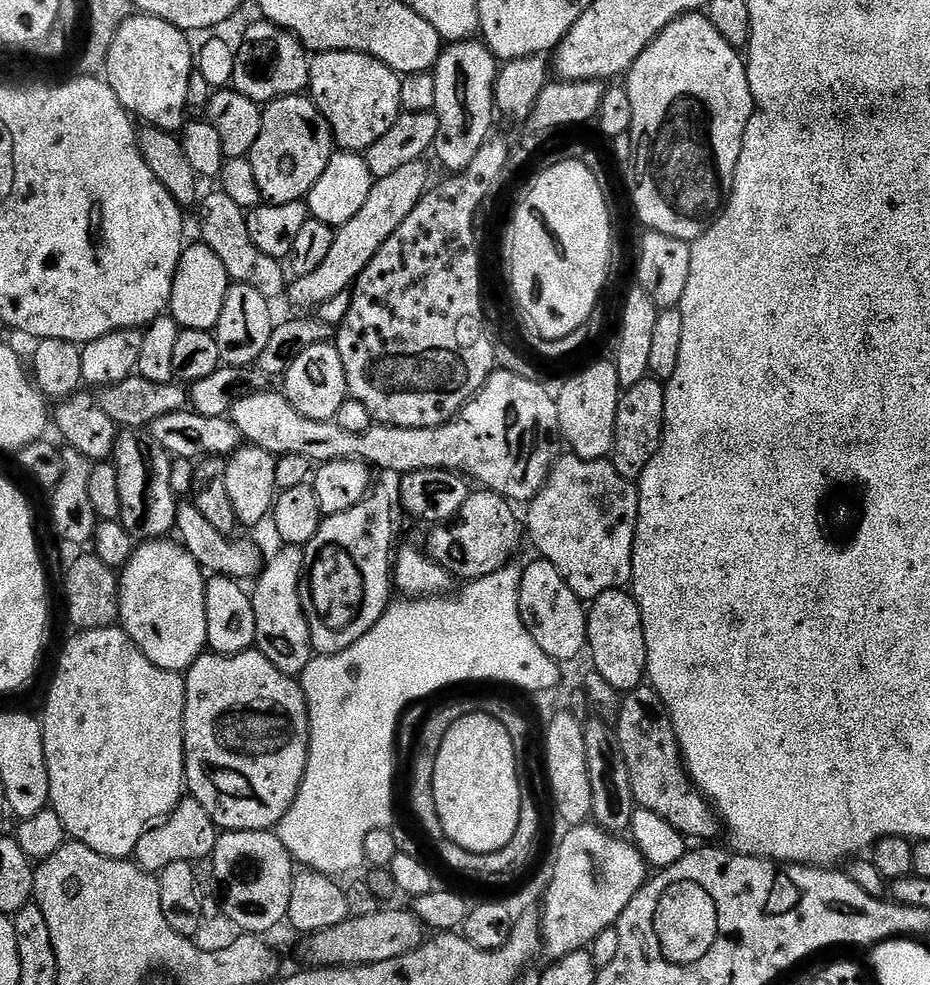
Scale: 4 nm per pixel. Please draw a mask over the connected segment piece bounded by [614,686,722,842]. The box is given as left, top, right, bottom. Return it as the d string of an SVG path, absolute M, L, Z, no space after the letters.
M650 686L623 693L614 727L622 758L626 758L626 770L630 770L630 790L637 805L654 810L658 818L666 818L686 838L715 841L712 839L722 832L722 821L712 801L697 788L684 766L672 716L660 695Z

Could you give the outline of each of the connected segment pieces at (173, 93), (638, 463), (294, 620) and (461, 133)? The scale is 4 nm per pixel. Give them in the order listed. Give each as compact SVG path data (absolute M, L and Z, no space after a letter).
M134 14L129 20L122 22L114 43L110 45L110 58L106 58L103 75L106 83L114 90L118 102L122 102L124 109L137 121L145 120L145 125L175 134L183 129L189 119L188 95L194 71L194 44L192 48L188 40L191 40L189 33L157 16Z
M646 378L638 386L623 389L618 402L618 414L614 422L614 442L610 462L622 478L633 482L650 466L650 458L658 454L664 437L664 415L666 414L666 394L664 384L659 380Z
M280 546L277 552L267 557L260 575L254 580L250 588L252 605L254 606L254 622L256 623L255 647L278 670L282 670L287 676L296 678L303 672L304 667L313 658L312 639L310 638L310 626L306 622L306 614L302 610L300 601L300 579L304 573L304 549L300 546Z
M478 40L455 41L447 45L436 60L432 71L437 87L433 111L439 126L432 152L449 173L455 174L470 166L493 133L499 69L496 57L486 44Z

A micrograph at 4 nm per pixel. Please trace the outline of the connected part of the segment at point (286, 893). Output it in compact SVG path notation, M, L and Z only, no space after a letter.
M242 830L241 832L221 831L216 838L216 849L211 858L214 862L215 883L222 893L223 915L226 920L240 927L244 934L268 934L271 928L282 925L288 919L290 910L290 890L294 875L294 861L286 846L275 831Z

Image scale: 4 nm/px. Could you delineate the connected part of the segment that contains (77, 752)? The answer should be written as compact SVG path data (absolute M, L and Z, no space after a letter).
M119 626L111 628L90 628L75 633L76 637L64 648L60 656L60 665L56 668L56 677L52 680L52 689L48 692L48 705L44 708L44 745L46 746L46 770L50 774L50 807L62 818L65 833L75 843L90 846L107 860L126 860L135 853L138 838L157 822L167 820L186 796L186 777L184 775L184 711L186 710L185 677L178 672L162 670L138 650L138 646Z

